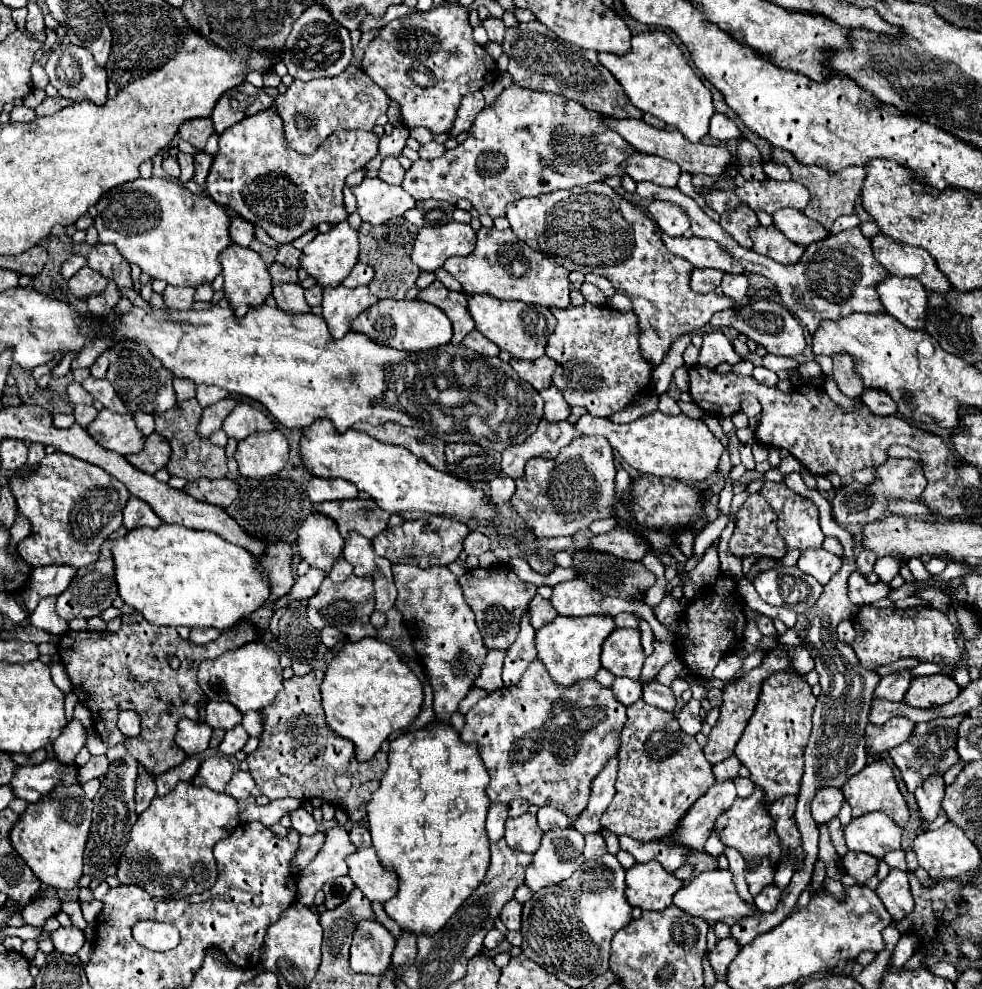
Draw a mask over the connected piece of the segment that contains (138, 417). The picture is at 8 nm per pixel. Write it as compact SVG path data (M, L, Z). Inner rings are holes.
M140 412L140 414L132 414L132 416L134 416L134 420L138 422L140 432L144 432L146 436L154 432L154 416L152 416L152 414L144 414L144 412Z

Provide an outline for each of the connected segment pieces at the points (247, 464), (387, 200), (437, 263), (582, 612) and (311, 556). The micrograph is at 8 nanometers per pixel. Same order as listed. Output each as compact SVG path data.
M280 430L256 432L238 442L234 458L242 476L266 478L286 466L288 440Z
M364 178L360 186L352 188L352 194L358 200L360 218L374 226L402 216L416 206L416 200L402 186L386 184L380 178Z
M452 220L444 226L422 228L412 250L412 262L420 270L438 270L452 256L468 256L474 244L476 232L470 224Z
M570 580L570 582L560 582L554 586L554 592L550 596L550 604L554 606L554 610L560 614L560 616L570 616L570 618L578 618L578 616L616 616L620 612L632 612L632 614L642 614L648 624L653 630L654 636L661 642L672 643L674 642L673 633L666 627L664 627L652 614L652 608L644 602L626 602L622 598L608 598L608 596L602 596L600 592L596 592L590 584L582 582L582 580Z
M312 512L298 530L296 548L312 568L330 572L332 564L342 554L344 538L332 518Z

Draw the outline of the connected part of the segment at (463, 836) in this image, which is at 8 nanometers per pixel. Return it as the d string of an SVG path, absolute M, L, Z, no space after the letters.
M430 724L428 728L398 736L390 742L388 762L380 788L372 794L372 802L368 804L372 846L380 862L384 862L384 868L394 870L398 876L398 894L384 902L384 910L404 932L432 936L476 890L490 866L490 844L484 826L490 808L484 790L490 776L480 754L476 754L476 746L464 744L450 724Z

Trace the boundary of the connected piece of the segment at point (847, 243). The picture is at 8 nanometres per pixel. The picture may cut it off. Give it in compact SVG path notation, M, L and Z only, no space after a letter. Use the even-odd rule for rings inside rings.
M638 182L636 194L640 198L648 198L648 200L670 200L674 204L680 204L690 216L694 236L716 240L722 248L726 248L730 254L734 254L734 258L744 266L746 272L762 274L762 276L774 280L784 306L802 322L802 326L810 334L814 334L818 330L822 320L840 320L852 312L862 312L862 314L880 314L880 312L884 314L886 312L884 306L880 306L876 286L884 278L888 278L888 270L884 270L884 266L880 266L876 262L876 258L872 254L870 238L866 238L860 228L850 228L840 234L830 234L828 238L810 244L798 264L784 266L784 264L772 262L772 258L768 258L768 256L760 256L754 250L738 246L732 238L728 238L722 232L718 222L714 222L690 196L682 194L678 188L660 188L650 182Z

